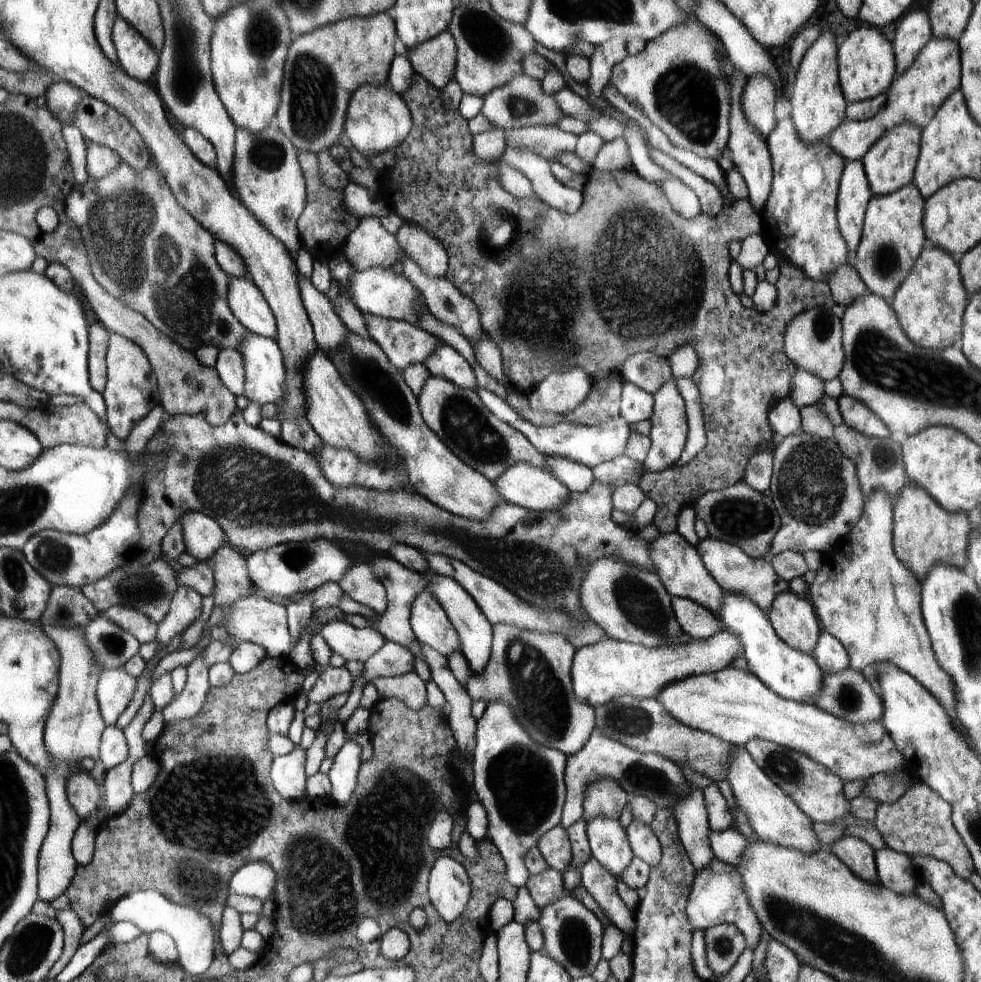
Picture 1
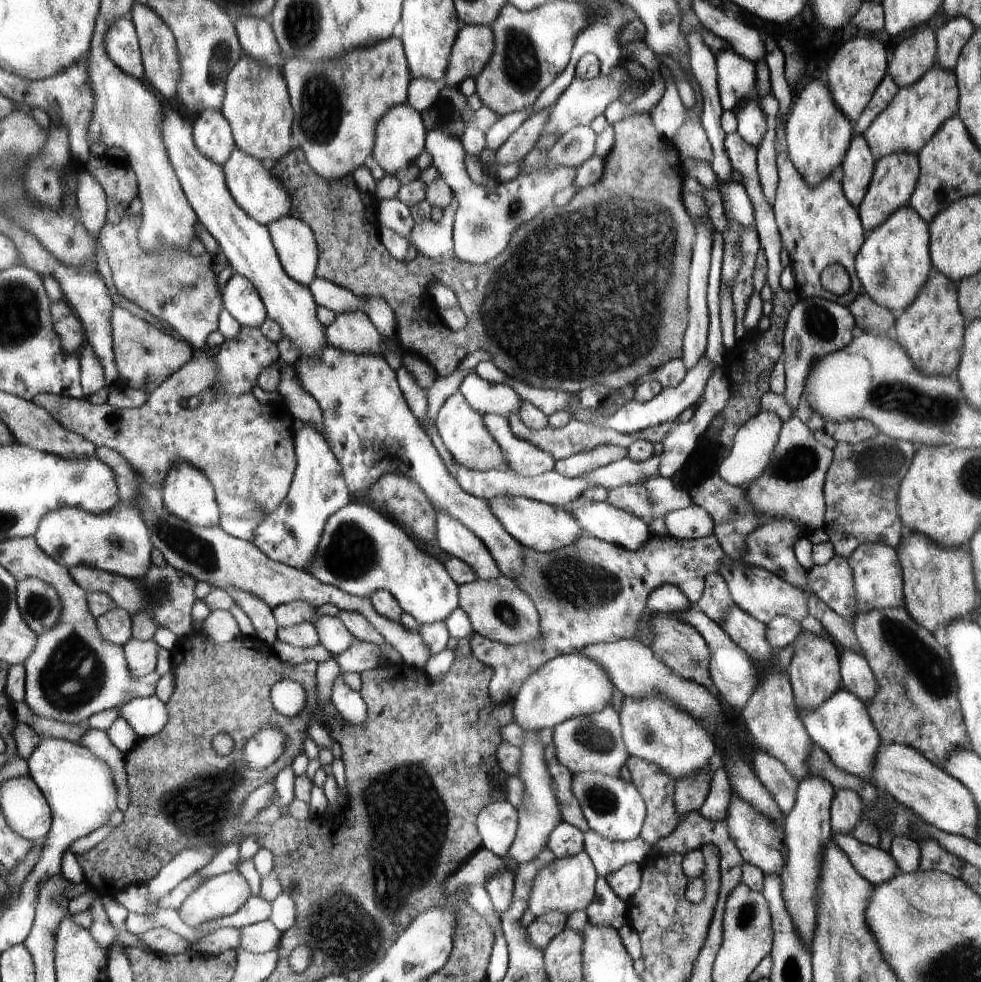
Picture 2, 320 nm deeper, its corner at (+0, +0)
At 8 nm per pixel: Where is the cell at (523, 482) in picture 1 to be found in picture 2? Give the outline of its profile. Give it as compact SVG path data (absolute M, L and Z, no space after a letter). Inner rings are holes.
M582 496L571 501L568 510L577 517L581 528L584 529L584 534L590 537L595 536L610 544L618 545L620 548L639 551L646 546L646 543L649 543L650 537L653 535L649 522L645 522L641 517L624 512L607 502L590 501Z

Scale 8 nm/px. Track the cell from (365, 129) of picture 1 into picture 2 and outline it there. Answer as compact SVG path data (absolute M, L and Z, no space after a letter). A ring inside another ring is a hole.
M408 103L392 107L377 124L373 163L379 164L385 173L395 175L416 162L418 156L425 150L426 138L428 132L421 113Z

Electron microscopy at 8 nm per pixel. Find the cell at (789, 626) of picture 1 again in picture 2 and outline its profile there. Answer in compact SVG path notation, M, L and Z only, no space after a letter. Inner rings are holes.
M802 632L792 644L794 656L788 667L789 680L792 682L797 706L812 710L826 702L835 692L842 689L841 664L838 664L838 650L828 642L828 637L815 637L812 633Z

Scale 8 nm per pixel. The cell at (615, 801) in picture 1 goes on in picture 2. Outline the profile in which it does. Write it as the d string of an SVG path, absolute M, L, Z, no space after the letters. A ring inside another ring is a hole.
M612 702L601 711L590 716L577 716L565 720L558 727L553 728L551 743L556 748L558 760L569 768L574 775L586 771L603 775L618 776L626 756L626 749L622 742L623 732L620 732L618 724L619 713L614 710Z

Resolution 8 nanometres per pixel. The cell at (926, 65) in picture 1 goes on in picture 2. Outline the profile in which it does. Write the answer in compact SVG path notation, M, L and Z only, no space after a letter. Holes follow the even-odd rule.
M936 63L912 86L899 87L889 106L873 120L872 126L862 135L878 161L894 153L914 153L917 156L944 121L958 115L959 111L960 87L956 73Z

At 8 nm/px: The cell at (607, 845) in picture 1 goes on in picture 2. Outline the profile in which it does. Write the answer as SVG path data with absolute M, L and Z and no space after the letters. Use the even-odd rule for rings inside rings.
M586 771L573 775L574 796L581 803L589 828L612 842L629 842L641 834L648 814L648 805L636 784L619 776Z

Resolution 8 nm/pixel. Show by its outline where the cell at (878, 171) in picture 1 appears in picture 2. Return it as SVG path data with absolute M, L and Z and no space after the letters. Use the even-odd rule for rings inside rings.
M894 153L879 160L878 172L873 172L874 184L869 184L870 196L865 196L866 204L860 206L861 223L865 227L866 234L880 227L894 211L908 206L916 188L918 175L919 160L914 153Z

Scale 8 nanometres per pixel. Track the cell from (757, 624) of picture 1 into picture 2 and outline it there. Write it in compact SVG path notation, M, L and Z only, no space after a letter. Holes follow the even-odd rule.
M840 689L818 708L808 710L798 707L798 712L802 712L801 720L812 741L829 754L830 760L840 770L874 785L879 790L875 784L874 764L877 763L878 751L881 751L881 735L873 724L868 706L862 700L854 696L854 693Z

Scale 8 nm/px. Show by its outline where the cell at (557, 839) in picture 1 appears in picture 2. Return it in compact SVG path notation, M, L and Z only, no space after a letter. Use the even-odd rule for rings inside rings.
M562 820L553 828L549 836L548 847L555 858L576 856L585 850L584 833L570 823Z

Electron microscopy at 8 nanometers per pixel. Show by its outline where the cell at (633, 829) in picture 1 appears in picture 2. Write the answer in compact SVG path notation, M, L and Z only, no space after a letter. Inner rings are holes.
M630 756L626 766L630 771L631 782L636 784L645 799L645 803L648 805L648 814L645 816L645 824L641 828L639 837L653 846L656 841L667 837L679 823L680 816L674 800L677 780L667 774L666 771L663 771L656 763L648 762L646 759Z

